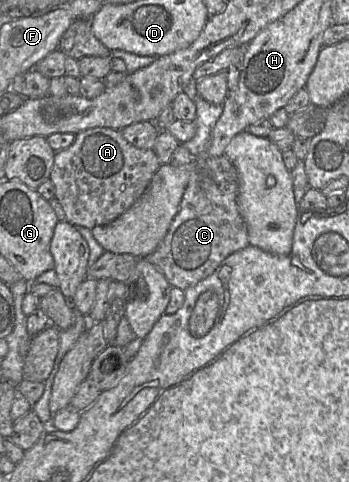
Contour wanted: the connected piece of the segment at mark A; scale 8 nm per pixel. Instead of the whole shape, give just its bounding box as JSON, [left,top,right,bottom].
[50,127,161,229]

